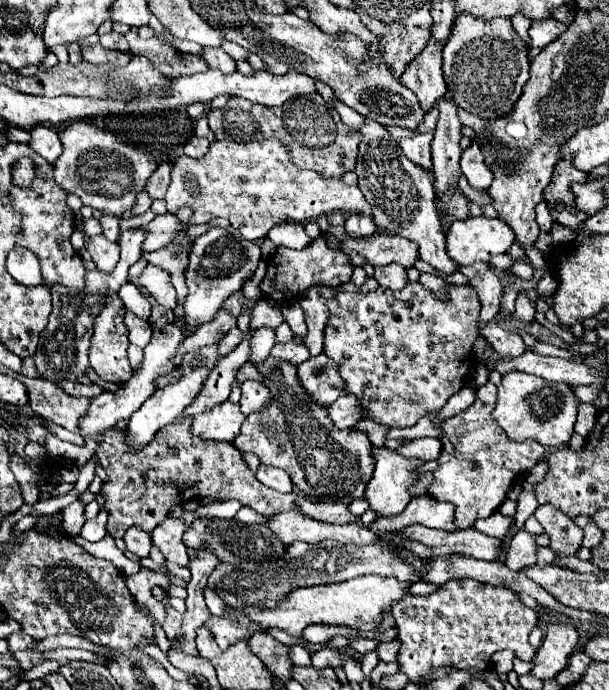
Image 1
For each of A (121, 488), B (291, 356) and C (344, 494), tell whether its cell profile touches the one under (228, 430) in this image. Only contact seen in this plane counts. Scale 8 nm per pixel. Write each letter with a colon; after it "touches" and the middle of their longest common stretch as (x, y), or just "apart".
A: touches (203, 438)
B: apart
C: touches (240, 428)

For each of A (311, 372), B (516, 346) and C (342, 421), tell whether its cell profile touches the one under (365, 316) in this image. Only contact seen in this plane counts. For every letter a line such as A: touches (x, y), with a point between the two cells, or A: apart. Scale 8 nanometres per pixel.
A: touches (336, 370)
B: touches (478, 330)
C: touches (356, 400)

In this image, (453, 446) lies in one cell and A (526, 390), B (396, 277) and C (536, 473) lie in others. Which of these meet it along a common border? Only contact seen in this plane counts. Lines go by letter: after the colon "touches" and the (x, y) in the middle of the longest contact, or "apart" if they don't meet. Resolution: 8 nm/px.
A: touches (504, 431)
B: apart
C: touches (533, 467)

